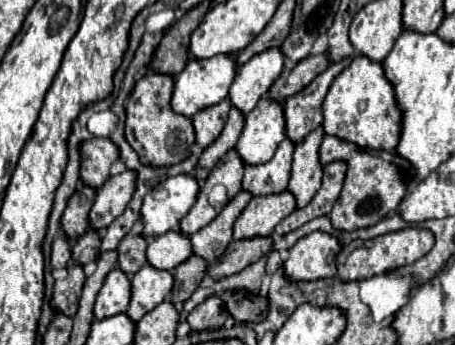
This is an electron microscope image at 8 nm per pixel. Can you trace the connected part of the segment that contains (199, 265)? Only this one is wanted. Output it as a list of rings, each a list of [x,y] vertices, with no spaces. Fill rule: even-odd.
[[[189,256],[181,266],[175,268],[175,274],[173,274],[175,284],[171,290],[171,302],[173,304],[179,306],[199,288],[199,282],[205,276],[205,266],[207,266],[207,262],[203,258]]]

